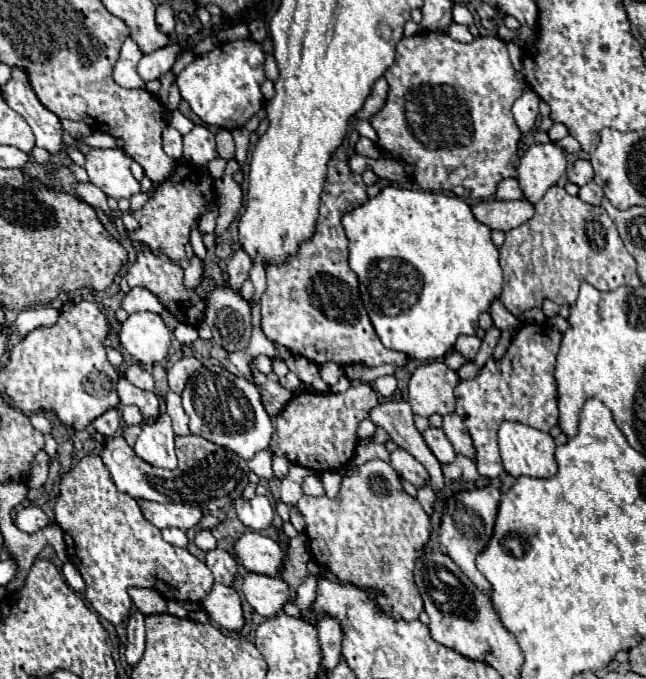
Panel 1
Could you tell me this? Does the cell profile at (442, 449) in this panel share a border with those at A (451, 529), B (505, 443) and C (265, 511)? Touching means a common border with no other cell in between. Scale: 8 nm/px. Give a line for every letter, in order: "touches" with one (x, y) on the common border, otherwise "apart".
A: apart
B: apart
C: apart

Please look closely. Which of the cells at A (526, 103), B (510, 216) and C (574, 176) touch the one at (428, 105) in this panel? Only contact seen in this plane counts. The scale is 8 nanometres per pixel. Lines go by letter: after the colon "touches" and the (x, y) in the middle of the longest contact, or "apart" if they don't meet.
A: touches (513, 114)
B: touches (483, 199)
C: apart

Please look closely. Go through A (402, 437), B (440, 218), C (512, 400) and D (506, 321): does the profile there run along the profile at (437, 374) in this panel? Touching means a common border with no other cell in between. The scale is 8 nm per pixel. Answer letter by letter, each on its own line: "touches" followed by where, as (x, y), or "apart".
A: touches (410, 406)
B: touches (429, 360)
C: touches (454, 395)
D: apart

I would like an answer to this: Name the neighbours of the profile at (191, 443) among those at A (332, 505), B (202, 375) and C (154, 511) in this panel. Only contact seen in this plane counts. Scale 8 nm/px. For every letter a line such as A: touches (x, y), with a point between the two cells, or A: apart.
A: apart
B: touches (221, 446)
C: touches (172, 503)

